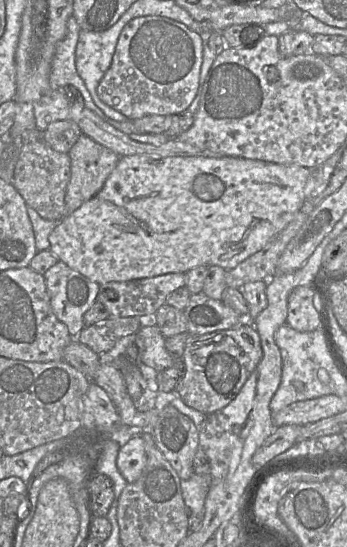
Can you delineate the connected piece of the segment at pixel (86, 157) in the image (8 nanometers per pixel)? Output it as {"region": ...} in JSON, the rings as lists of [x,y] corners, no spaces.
{"region":[[[85,134],[80,135],[68,155],[71,177],[65,195],[65,215],[73,213],[102,189],[120,159]]]}

